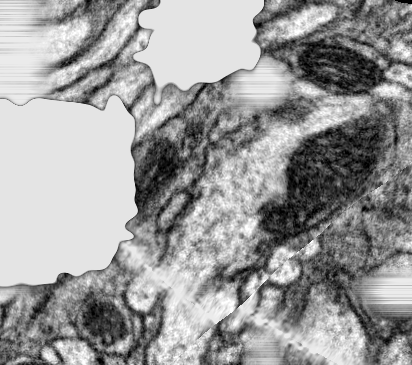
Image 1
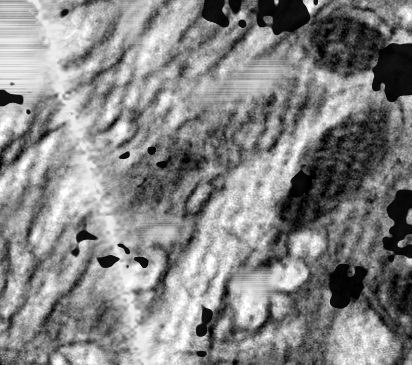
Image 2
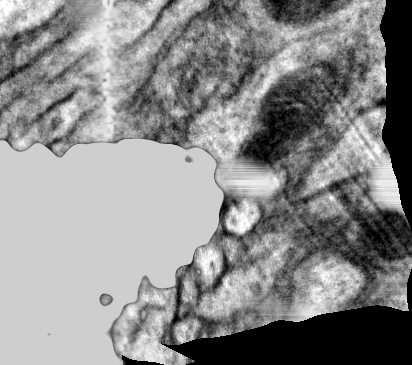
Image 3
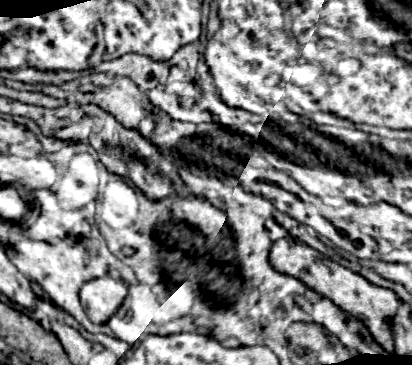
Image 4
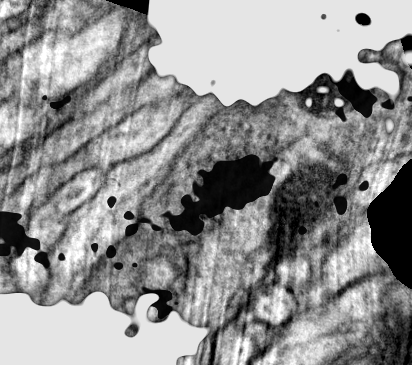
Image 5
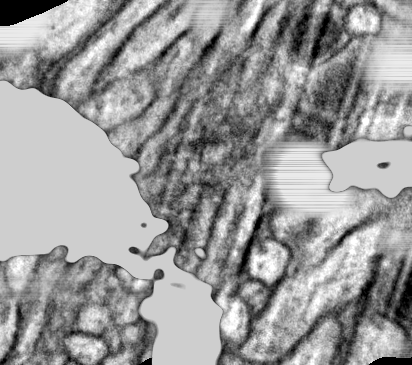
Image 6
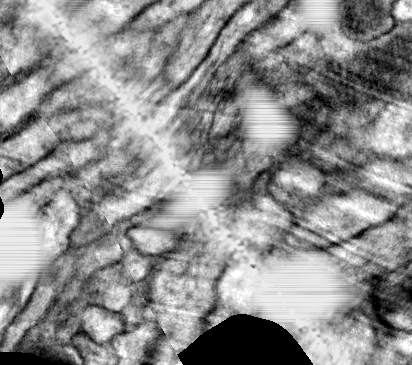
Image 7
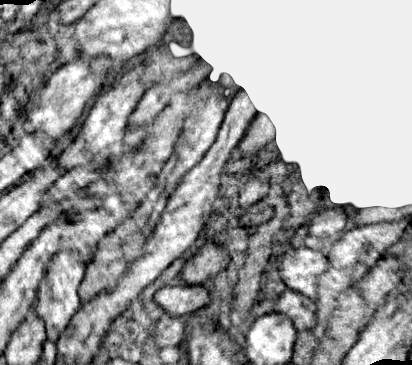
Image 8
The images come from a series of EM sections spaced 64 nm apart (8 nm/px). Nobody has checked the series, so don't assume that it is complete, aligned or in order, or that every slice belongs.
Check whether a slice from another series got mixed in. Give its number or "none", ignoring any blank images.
4

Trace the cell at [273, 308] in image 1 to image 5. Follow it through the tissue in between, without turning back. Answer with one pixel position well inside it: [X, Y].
[263, 334]

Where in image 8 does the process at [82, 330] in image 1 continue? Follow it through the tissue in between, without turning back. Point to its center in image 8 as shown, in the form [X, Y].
[170, 332]

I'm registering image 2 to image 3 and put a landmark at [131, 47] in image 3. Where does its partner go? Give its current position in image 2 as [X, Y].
[171, 112]

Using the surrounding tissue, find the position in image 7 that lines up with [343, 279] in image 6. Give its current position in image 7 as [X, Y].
[345, 268]

